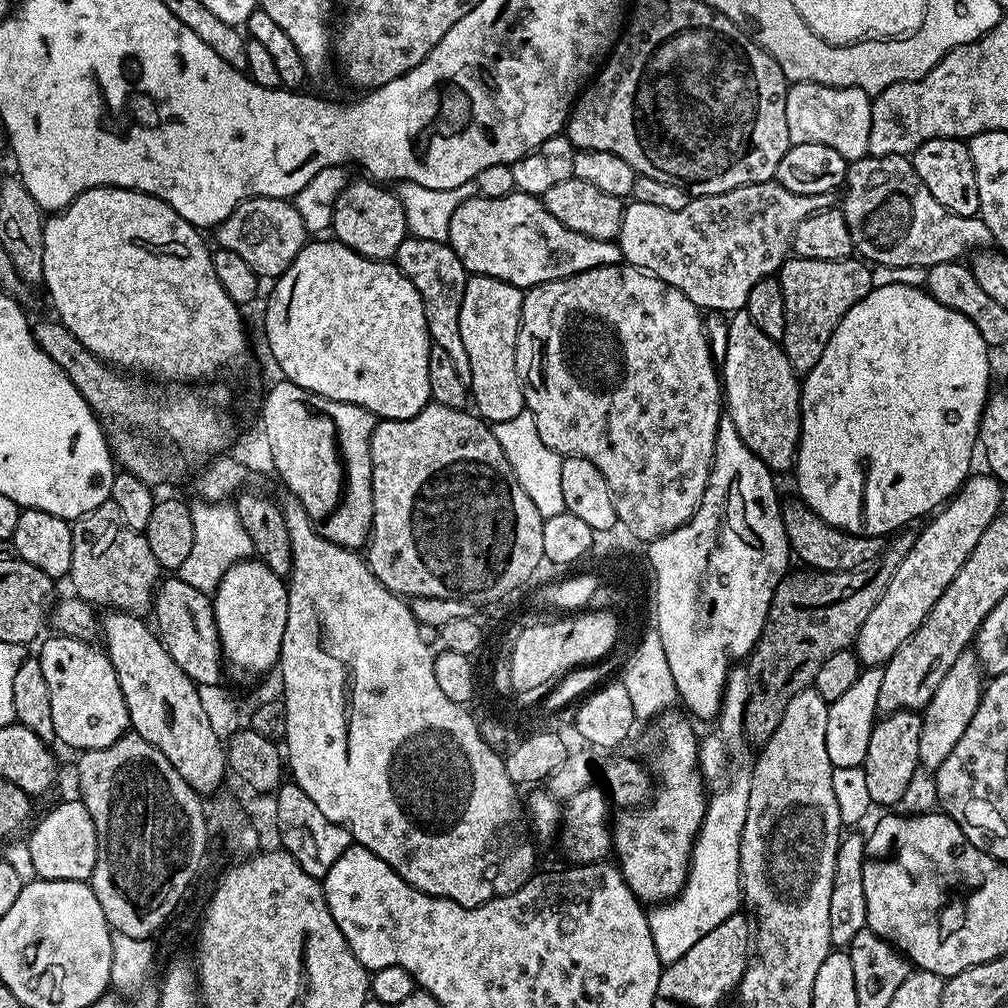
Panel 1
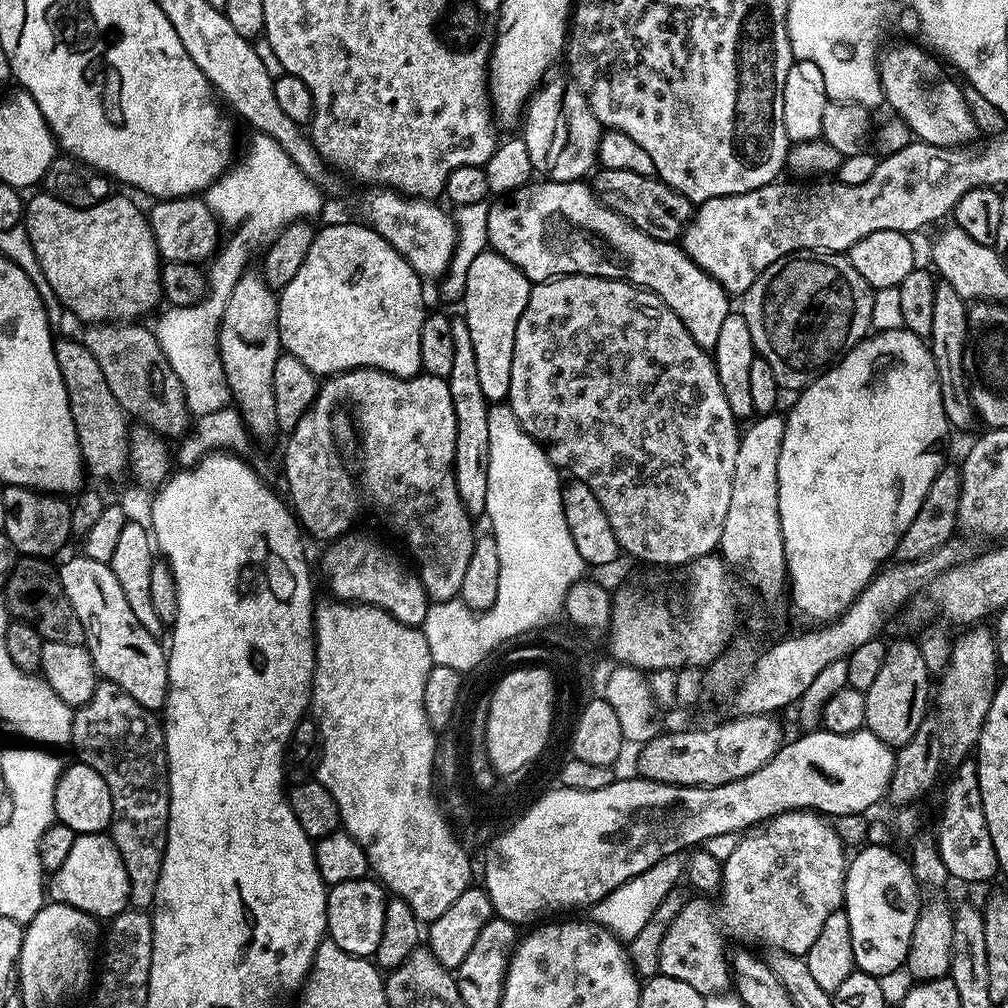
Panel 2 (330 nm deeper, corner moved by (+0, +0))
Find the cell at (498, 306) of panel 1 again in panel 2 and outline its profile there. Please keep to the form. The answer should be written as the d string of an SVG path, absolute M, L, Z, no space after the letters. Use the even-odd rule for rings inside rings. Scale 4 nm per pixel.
M491 250L478 254L478 258L470 262L470 270L466 270L462 315L470 330L470 342L474 342L478 382L489 402L507 401L510 366L514 362L514 334L518 330L518 318L522 318L522 310L526 310L532 285L533 281L528 280L514 262Z

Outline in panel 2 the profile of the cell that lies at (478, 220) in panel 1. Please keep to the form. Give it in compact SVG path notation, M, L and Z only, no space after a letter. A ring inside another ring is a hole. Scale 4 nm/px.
M545 179L544 184L529 182L523 188L493 199L488 206L488 248L493 252L502 254L526 278L533 282L550 280L557 276L601 276L607 280L626 280L638 288L647 288L678 314L682 326L690 330L694 342L705 350L715 349L718 342L718 333L722 322L728 317L730 311L729 293L725 292L717 280L710 278L702 269L684 253L679 243L650 238L642 230L638 230L622 214L610 210L596 196L587 183L579 180L558 182Z

